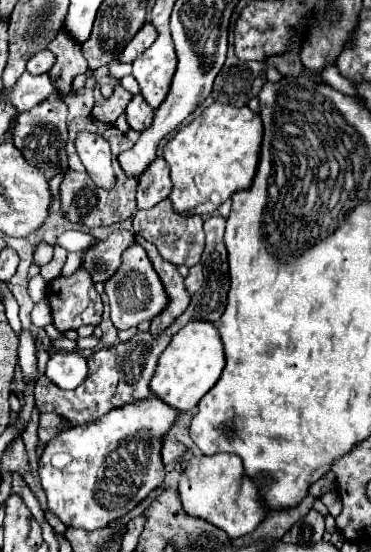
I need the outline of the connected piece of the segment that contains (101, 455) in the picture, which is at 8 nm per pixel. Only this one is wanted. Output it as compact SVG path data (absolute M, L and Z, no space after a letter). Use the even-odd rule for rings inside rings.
M148 397L142 401L134 401L130 405L112 409L110 413L102 415L98 421L88 425L76 425L68 431L56 435L42 451L40 457L40 479L42 489L48 499L50 511L68 527L80 527L84 531L94 531L100 527L118 521L128 511L132 511L138 503L142 503L154 489L164 483L164 463L162 463L162 443L172 425L176 423L180 411L164 403L162 399ZM54 455L68 455L70 461L64 467L56 467L52 463Z

